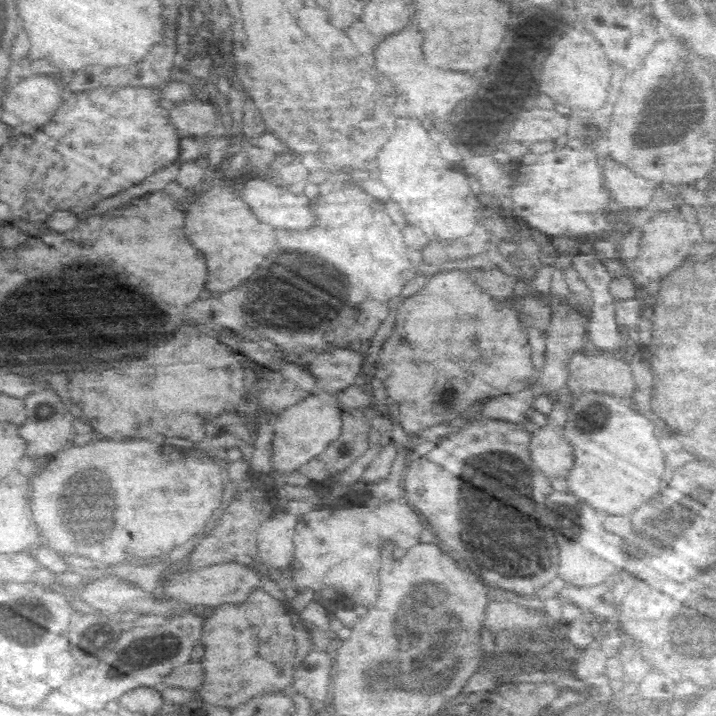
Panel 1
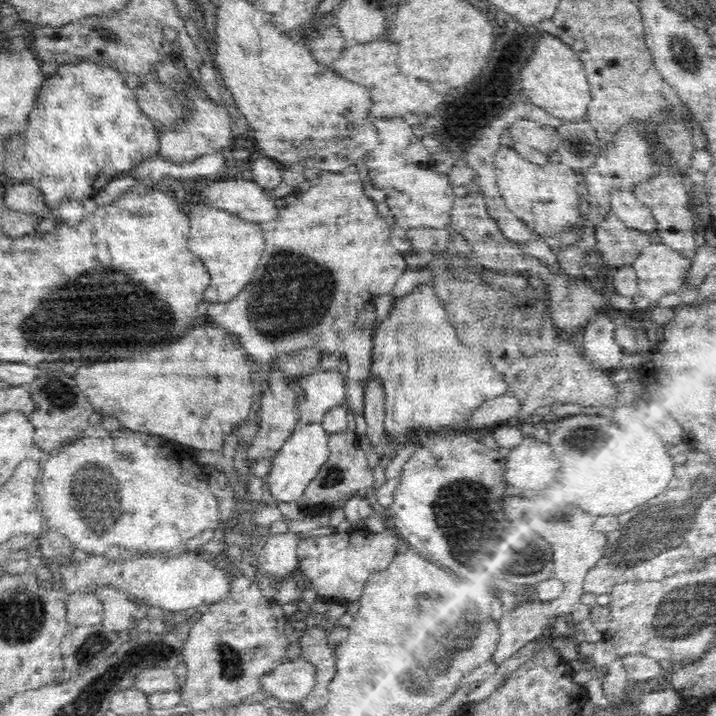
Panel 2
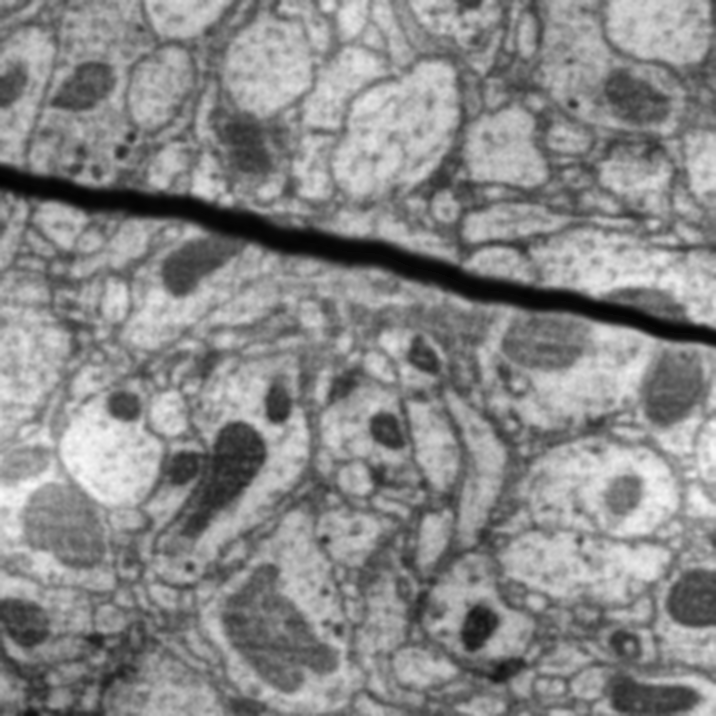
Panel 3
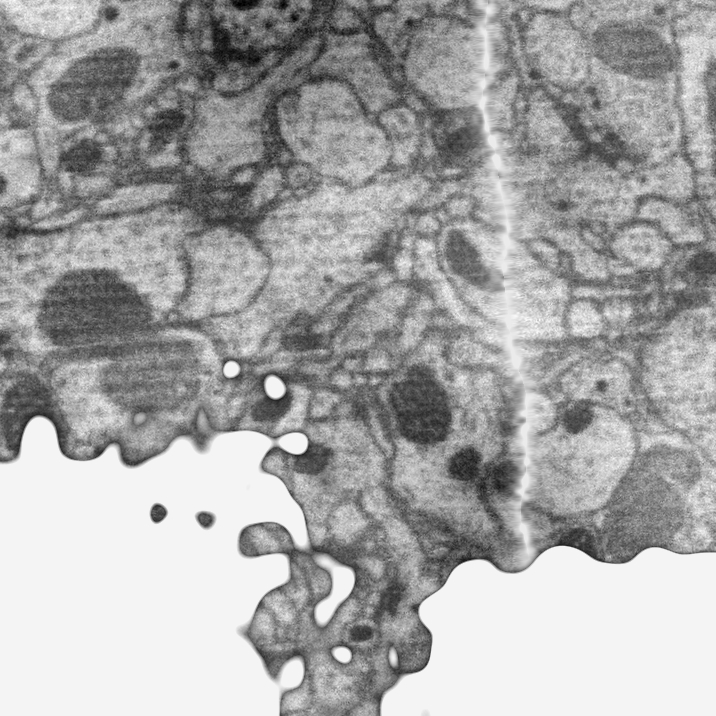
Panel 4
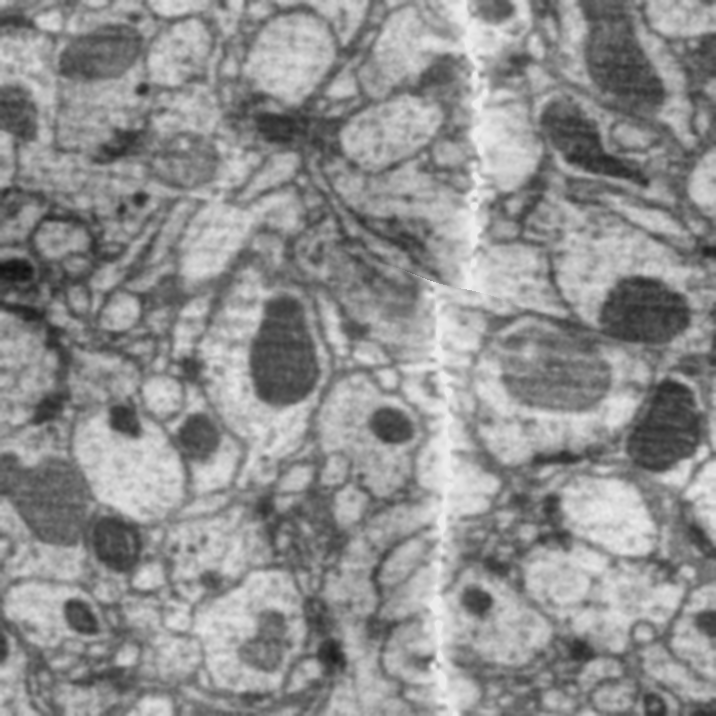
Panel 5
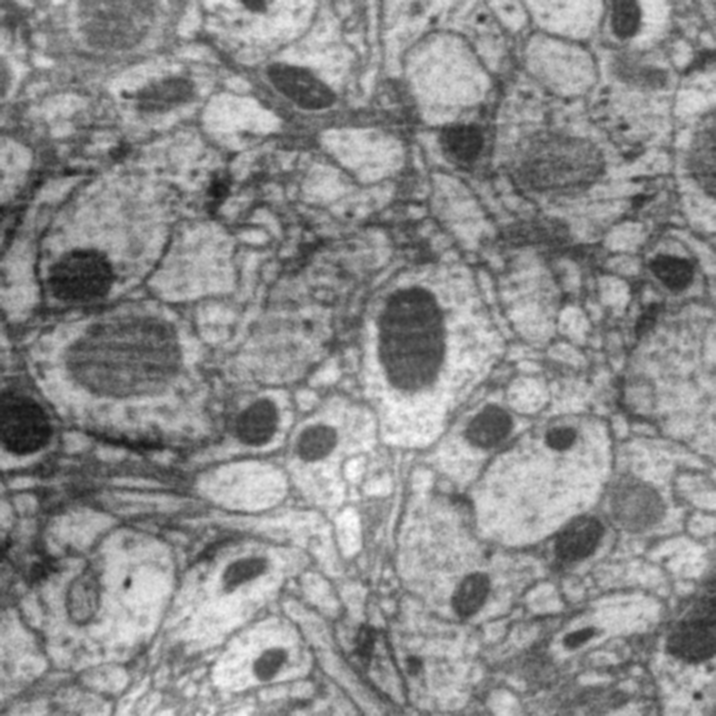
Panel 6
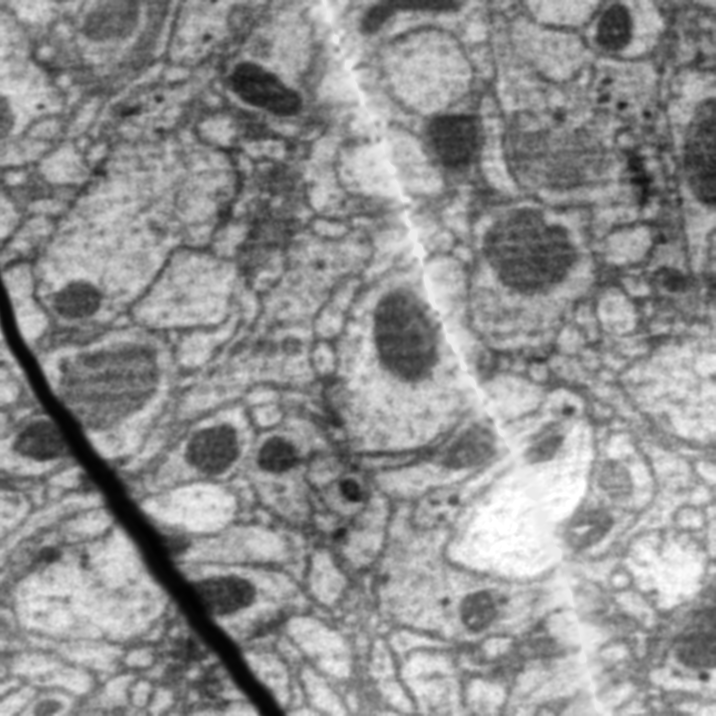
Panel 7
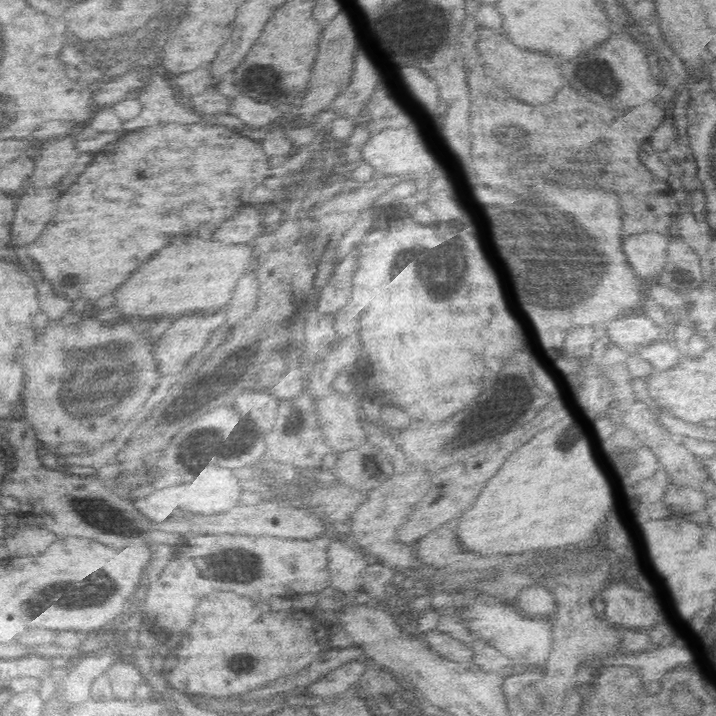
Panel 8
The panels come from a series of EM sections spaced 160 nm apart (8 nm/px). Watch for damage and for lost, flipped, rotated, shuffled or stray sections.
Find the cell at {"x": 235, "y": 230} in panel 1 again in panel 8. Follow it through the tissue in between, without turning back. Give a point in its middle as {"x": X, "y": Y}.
{"x": 191, "y": 276}

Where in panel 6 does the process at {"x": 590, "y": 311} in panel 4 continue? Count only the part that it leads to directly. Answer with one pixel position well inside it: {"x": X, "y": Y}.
{"x": 573, "y": 322}

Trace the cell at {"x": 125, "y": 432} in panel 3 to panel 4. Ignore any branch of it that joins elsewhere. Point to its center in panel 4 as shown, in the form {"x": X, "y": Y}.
{"x": 575, "y": 469}

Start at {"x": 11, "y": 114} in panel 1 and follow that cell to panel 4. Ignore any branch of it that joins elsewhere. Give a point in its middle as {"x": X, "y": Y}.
{"x": 10, "y": 171}

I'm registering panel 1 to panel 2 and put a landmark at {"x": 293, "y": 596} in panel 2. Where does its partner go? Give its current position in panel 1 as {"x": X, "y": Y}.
{"x": 298, "y": 586}

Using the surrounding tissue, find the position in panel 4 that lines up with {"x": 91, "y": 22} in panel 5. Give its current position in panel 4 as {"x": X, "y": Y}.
{"x": 641, "y": 18}

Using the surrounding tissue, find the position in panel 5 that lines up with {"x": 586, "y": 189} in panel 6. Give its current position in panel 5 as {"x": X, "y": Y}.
{"x": 108, "y": 180}

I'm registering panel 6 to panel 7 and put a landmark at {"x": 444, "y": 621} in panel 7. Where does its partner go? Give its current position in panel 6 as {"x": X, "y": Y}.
{"x": 441, "y": 604}

